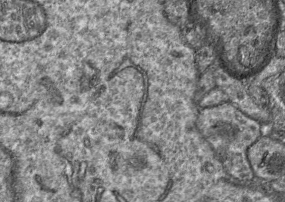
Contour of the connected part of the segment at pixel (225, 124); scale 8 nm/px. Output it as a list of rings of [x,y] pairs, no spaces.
[[[230,102],[200,109],[196,126],[231,177],[239,181],[255,180],[255,175],[247,158],[247,150],[266,133],[266,126],[248,117]]]

